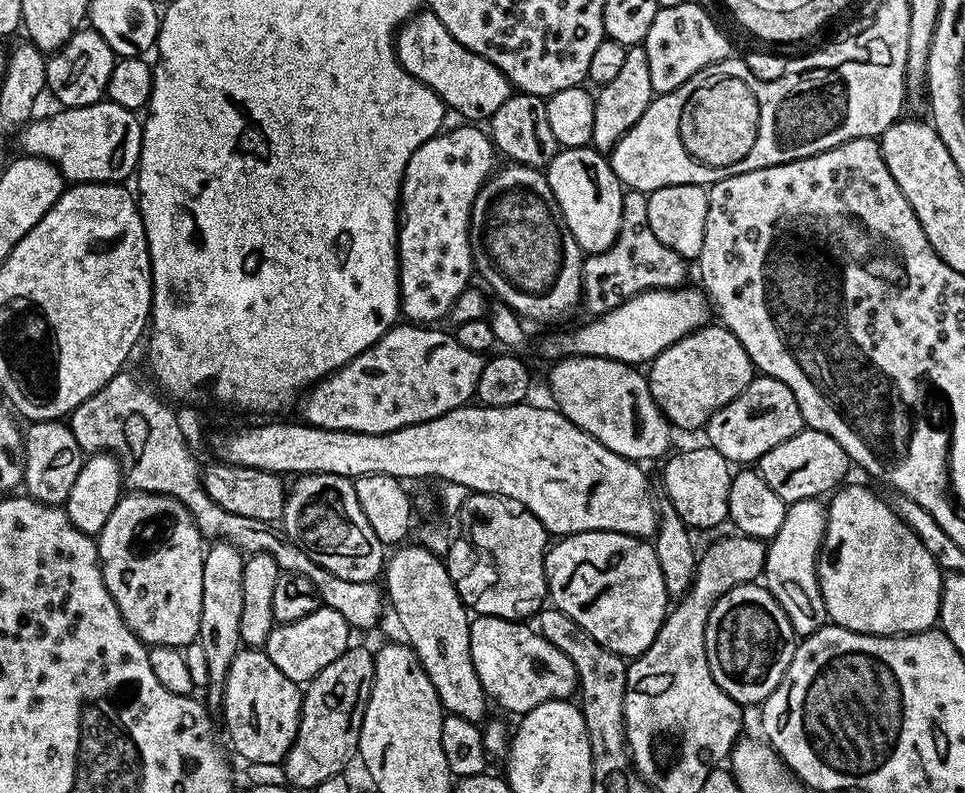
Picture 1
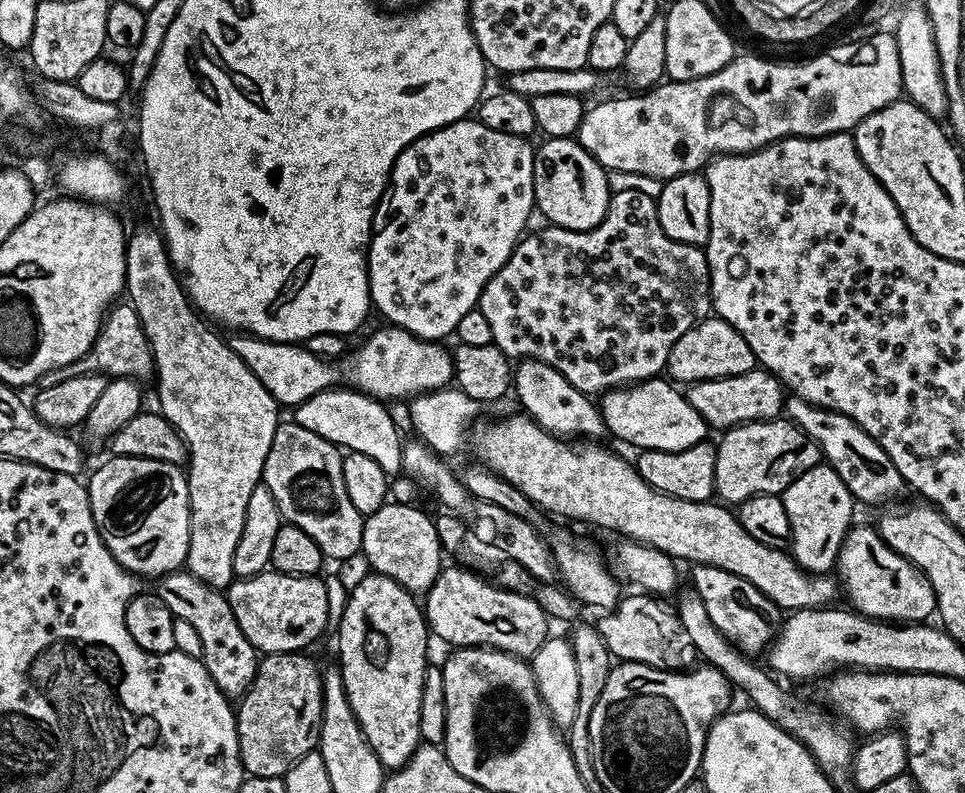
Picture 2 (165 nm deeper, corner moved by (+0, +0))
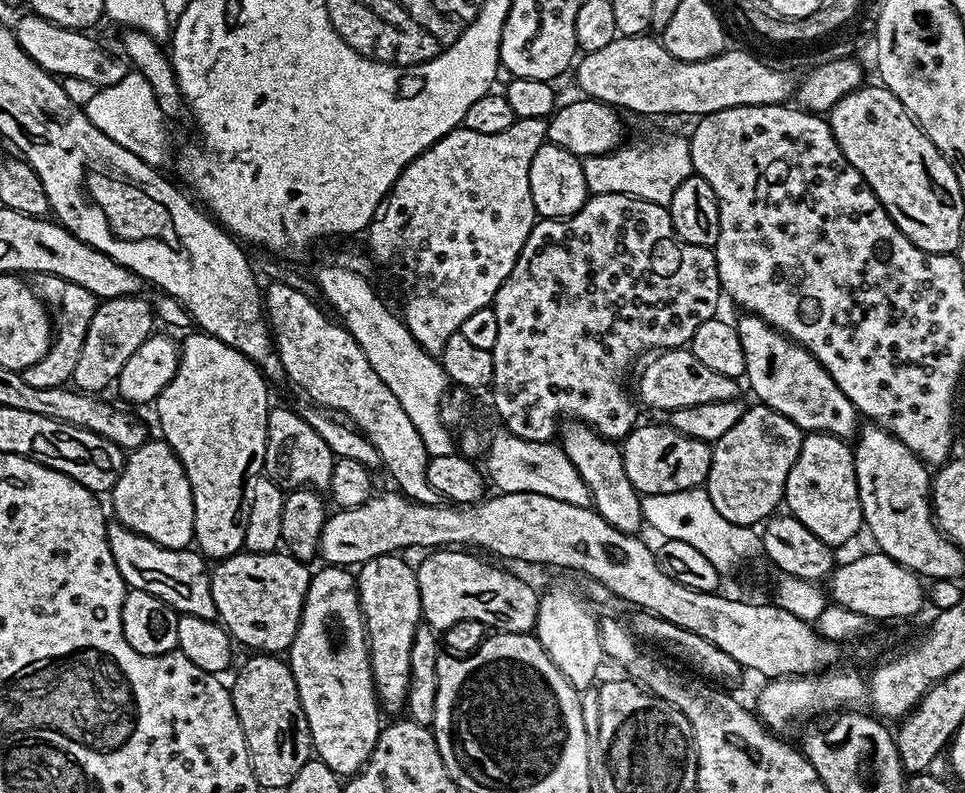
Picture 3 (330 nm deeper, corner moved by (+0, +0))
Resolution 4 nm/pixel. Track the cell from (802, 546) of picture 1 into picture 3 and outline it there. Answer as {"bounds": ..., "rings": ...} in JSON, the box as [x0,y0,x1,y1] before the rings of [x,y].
{"bounds":[783,433,864,546],"rings":[[[807,433],[798,458],[786,478],[783,503],[787,511],[810,534],[830,546],[844,544],[864,523],[856,485],[856,457],[851,445],[834,435]]]}

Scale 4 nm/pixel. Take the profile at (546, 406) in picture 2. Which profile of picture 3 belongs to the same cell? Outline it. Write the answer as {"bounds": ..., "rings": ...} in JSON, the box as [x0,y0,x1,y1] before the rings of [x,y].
{"bounds":[560,421,644,535],"rings":[[[565,421],[560,428],[560,445],[582,480],[591,492],[592,506],[600,516],[615,529],[628,535],[637,535],[644,526],[641,512],[641,493],[626,478],[624,455],[621,447],[593,431],[588,424],[580,421]]]}

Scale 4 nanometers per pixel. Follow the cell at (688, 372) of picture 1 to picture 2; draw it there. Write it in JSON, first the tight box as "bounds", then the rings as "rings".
{"bounds":[666,319,757,386],"rings":[[[701,319],[690,330],[686,330],[686,334],[678,338],[678,342],[674,342],[666,369],[667,375],[673,381],[687,386],[703,380],[746,374],[757,367],[756,356],[750,350],[746,338],[742,338],[742,334],[738,334],[738,330],[734,330],[734,326],[730,326],[725,320],[711,319]]]}

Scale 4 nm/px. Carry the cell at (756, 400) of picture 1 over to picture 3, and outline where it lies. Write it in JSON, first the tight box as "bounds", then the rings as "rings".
{"bounds":[638,347,737,414],"rings":[[[687,347],[669,348],[652,358],[640,376],[638,400],[641,405],[649,404],[652,408],[661,408],[664,414],[671,414],[676,408],[737,399],[737,381],[726,374],[718,374],[718,370],[710,370],[710,366],[703,362],[698,362],[698,358],[694,358],[694,354]]]}

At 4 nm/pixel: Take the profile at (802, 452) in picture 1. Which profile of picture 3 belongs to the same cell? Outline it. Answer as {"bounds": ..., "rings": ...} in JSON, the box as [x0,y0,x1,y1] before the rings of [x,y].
{"bounds":[706,403,805,526],"rings":[[[763,403],[753,405],[745,407],[742,418],[711,445],[712,461],[706,481],[710,502],[714,502],[718,514],[745,526],[759,525],[779,509],[776,507],[781,507],[786,478],[805,437],[790,418]]]}

